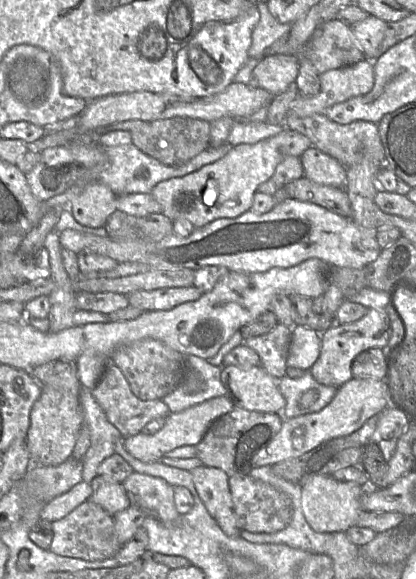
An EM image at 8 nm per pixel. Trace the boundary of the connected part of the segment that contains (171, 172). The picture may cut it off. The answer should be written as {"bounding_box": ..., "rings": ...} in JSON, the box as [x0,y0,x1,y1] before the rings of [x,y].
{"bounding_box":[99,143,232,197],"rings":[[[132,143],[107,146],[104,149],[108,158],[108,168],[101,173],[99,180],[105,183],[117,197],[133,193],[151,194],[151,191],[158,183],[172,178],[184,177],[208,164],[212,164],[225,156],[231,148],[232,145],[229,143],[223,143],[218,147],[208,146],[181,166],[167,166],[145,154]]]}

